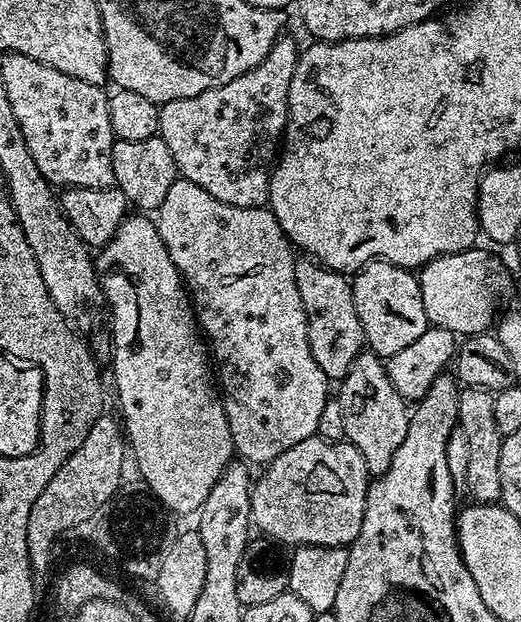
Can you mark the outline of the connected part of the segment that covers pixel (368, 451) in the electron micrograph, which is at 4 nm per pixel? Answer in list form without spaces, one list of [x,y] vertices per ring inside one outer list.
[[[370,349],[363,350],[357,361],[353,361],[349,373],[338,387],[343,439],[352,443],[357,453],[365,457],[368,476],[385,473],[385,469],[389,469],[389,464],[393,462],[393,453],[397,453],[401,441],[405,441],[407,436],[411,420],[408,400],[403,399],[397,389],[393,389],[393,381],[389,381],[384,360]]]

